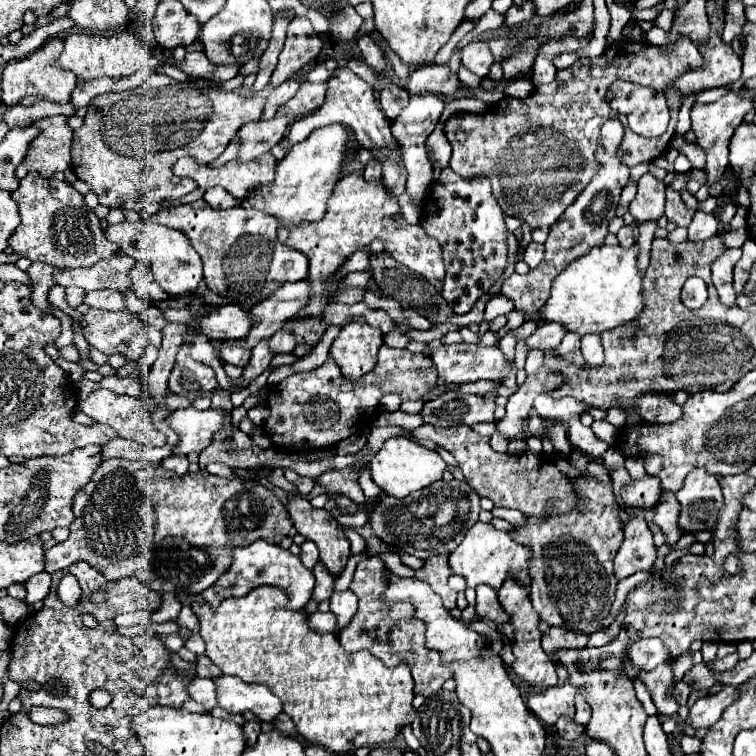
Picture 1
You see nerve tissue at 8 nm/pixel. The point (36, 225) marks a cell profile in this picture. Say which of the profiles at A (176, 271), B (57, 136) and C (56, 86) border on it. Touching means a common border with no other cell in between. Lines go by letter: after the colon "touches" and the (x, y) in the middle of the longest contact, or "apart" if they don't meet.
A: touches (110, 240)
B: touches (38, 173)
C: apart

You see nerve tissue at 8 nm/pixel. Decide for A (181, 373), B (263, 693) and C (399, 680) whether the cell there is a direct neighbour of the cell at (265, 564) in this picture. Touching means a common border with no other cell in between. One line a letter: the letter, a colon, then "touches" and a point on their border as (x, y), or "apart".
A: apart
B: apart
C: touches (252, 588)

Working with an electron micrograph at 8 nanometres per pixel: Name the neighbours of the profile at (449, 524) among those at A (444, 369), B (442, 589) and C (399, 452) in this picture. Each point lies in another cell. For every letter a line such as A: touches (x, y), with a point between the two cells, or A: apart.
A: apart
B: touches (437, 553)
C: touches (408, 494)

